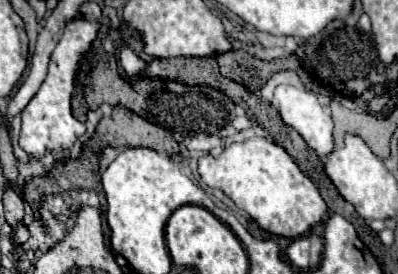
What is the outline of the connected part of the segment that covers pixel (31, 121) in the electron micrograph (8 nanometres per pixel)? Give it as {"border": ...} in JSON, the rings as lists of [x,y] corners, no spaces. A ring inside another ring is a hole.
{"border":[[[100,16],[98,20],[72,20],[66,24],[62,38],[52,52],[48,76],[46,76],[42,88],[38,90],[38,94],[28,102],[28,106],[22,112],[22,130],[20,130],[18,144],[28,156],[42,158],[46,150],[52,150],[52,152],[70,150],[72,144],[78,140],[78,136],[82,136],[86,132],[86,126],[72,116],[70,100],[72,100],[72,92],[74,92],[78,64],[88,54],[92,42],[98,36],[100,27],[108,24],[110,24],[110,20],[106,16]]]}

